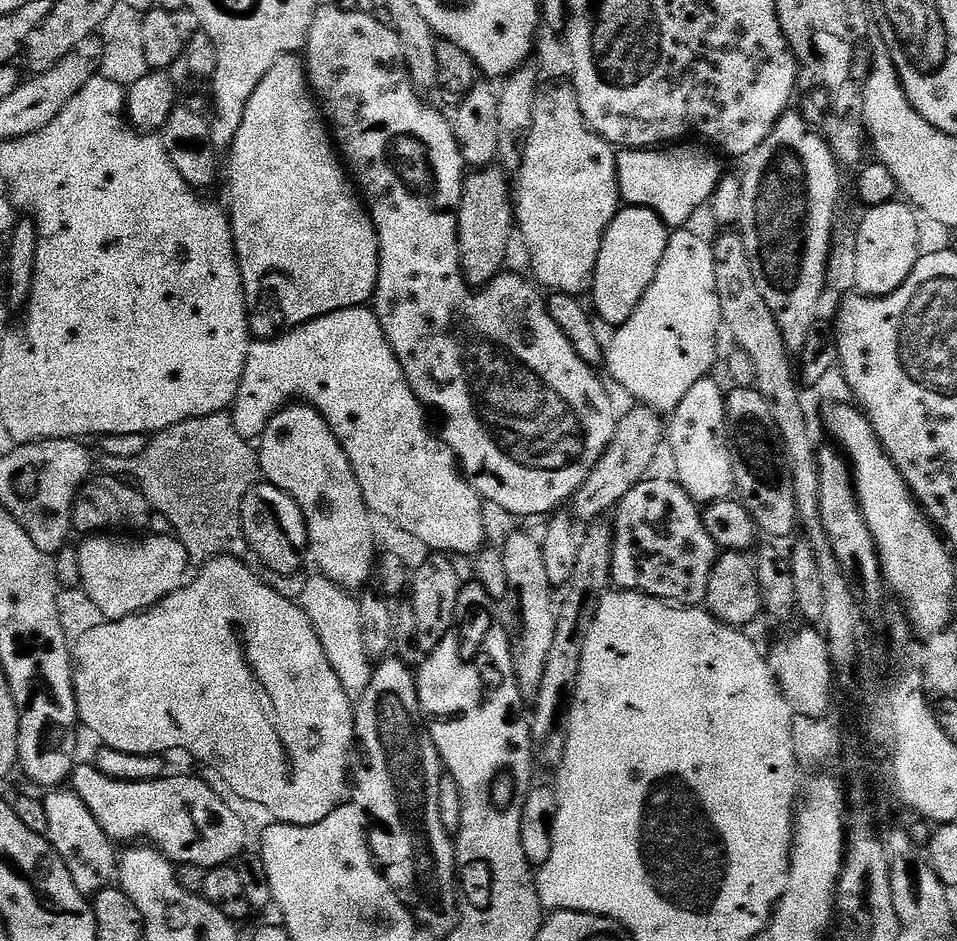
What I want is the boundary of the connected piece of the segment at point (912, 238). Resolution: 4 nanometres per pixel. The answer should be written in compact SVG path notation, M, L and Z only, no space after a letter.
M907 202L874 206L863 214L856 232L855 291L865 296L889 296L910 278L910 270L920 261L922 224L916 221L917 213Z

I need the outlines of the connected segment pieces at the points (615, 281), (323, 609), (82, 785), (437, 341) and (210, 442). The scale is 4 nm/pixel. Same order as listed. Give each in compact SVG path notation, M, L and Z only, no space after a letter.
M631 206L621 207L616 217L610 222L606 234L602 238L602 250L598 254L596 272L592 275L591 307L596 307L595 315L605 320L611 326L625 324L634 314L638 302L642 302L642 294L650 290L650 282L654 282L654 274L658 274L658 262L662 262L662 254L666 254L666 242L670 235L670 229L656 212L648 208L634 208Z
M315 575L305 582L304 589L301 590L300 596L298 595L298 603L306 618L310 618L318 634L318 642L322 642L322 650L326 650L326 658L330 658L330 666L334 666L338 682L342 682L342 690L346 690L351 700L359 702L370 686L374 667L362 642L360 601L349 589L339 588L330 577Z
M80 762L72 769L70 788L86 802L90 814L111 840L147 842L173 865L189 864L209 870L231 865L245 851L244 824L200 776L165 775L150 782L122 782L106 778L95 763Z
M317 7L312 16L312 25L308 31L306 49L306 67L308 83L322 109L322 115L334 137L335 147L350 173L357 189L366 201L366 207L376 227L380 243L380 269L374 297L374 311L384 331L384 337L390 342L414 394L421 404L429 409L437 408L444 415L442 439L456 455L458 467L469 486L480 495L481 501L493 504L512 516L544 516L555 513L561 506L567 505L575 496L582 482L594 470L594 466L604 456L610 438L614 438L618 412L612 409L612 400L604 389L604 384L595 376L593 365L584 361L574 350L574 346L558 330L558 322L550 318L547 299L541 289L531 279L523 280L520 276L501 274L495 276L489 284L479 290L469 288L460 268L460 247L458 246L458 218L456 211L462 198L466 165L458 150L456 135L451 119L443 116L436 108L424 104L421 93L408 76L408 67L402 54L402 42L391 23L375 20L364 12L347 12L344 8Z
M227 411L215 412L202 418L178 422L155 433L148 442L137 456L104 456L101 460L99 457L99 471L105 476L131 478L148 499L153 513L168 519L169 526L173 528L169 529L182 542L182 546L186 546L186 554L193 565L203 566L217 556L232 556L235 560L251 565L254 557L244 537L240 515L246 494L258 483L260 462L257 449L234 430L231 415Z

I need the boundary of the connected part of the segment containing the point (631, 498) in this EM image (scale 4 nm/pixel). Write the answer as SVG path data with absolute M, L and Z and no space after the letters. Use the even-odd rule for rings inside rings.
M675 479L640 481L614 509L612 543L612 584L629 592L645 592L677 606L700 606L707 601L710 574L716 564L718 549L714 538L706 534L701 509L688 491Z

